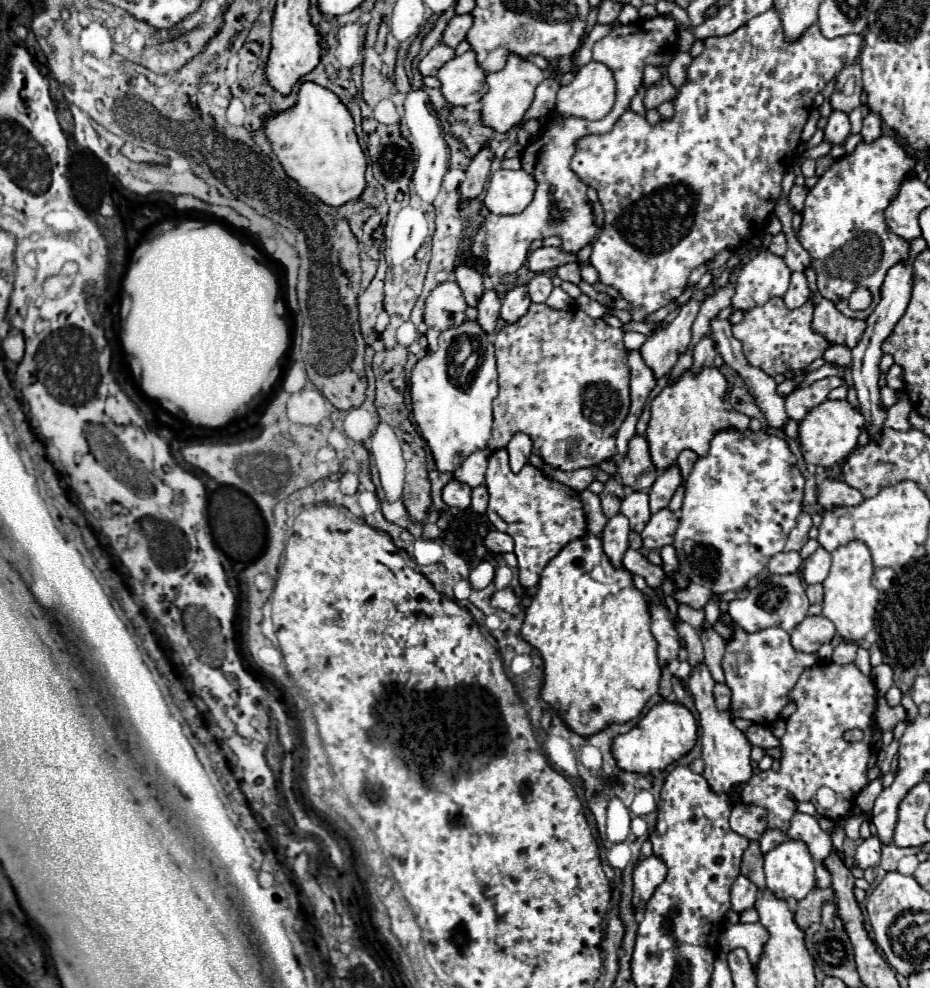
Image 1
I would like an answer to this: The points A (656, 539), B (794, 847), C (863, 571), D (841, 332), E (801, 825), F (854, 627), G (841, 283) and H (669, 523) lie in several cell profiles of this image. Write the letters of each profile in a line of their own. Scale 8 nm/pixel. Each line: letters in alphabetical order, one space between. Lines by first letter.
A H
B
C F
D
E
G

